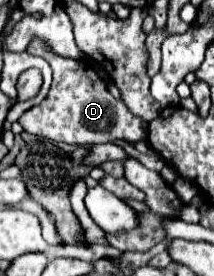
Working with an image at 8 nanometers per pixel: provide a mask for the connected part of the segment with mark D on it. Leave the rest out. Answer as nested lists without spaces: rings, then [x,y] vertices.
[[[32,39],[28,49],[30,55],[38,55],[50,63],[52,69],[52,84],[46,99],[28,109],[18,123],[24,127],[26,133],[48,141],[62,141],[70,145],[92,145],[92,143],[108,143],[116,139],[126,139],[130,143],[140,141],[146,137],[148,123],[144,123],[138,115],[130,113],[122,99],[114,99],[112,93],[106,89],[106,83],[100,75],[82,60],[54,55],[44,41]]]

